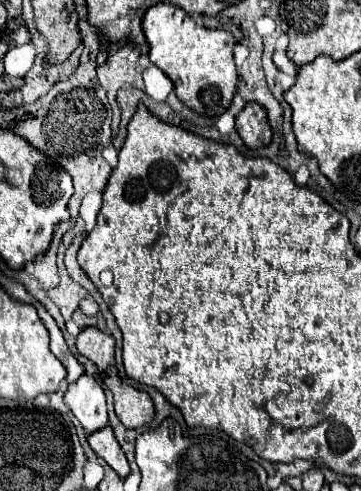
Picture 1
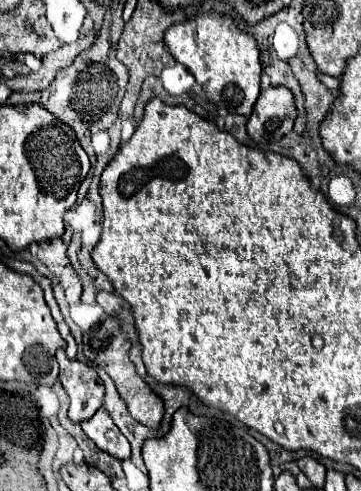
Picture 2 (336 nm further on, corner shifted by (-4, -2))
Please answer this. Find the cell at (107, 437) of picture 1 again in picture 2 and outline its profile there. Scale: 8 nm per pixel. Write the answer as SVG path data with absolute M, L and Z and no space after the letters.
M98 409L94 417L86 419L80 423L82 431L96 443L98 449L110 453L112 457L118 459L128 459L130 457L130 443L128 439L120 433L120 429L114 425L110 415L104 409Z

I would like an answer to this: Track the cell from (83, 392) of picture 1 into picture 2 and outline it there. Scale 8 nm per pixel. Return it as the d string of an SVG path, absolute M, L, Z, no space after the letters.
M62 349L56 351L56 359L60 365L58 379L70 397L68 417L74 423L80 423L92 417L102 407L104 383L94 367L80 363L76 359L68 359Z

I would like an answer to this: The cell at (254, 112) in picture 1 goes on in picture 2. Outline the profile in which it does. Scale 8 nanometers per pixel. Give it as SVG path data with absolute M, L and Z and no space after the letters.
M268 87L260 91L254 111L248 119L248 135L256 141L280 141L296 121L294 95L286 87Z

